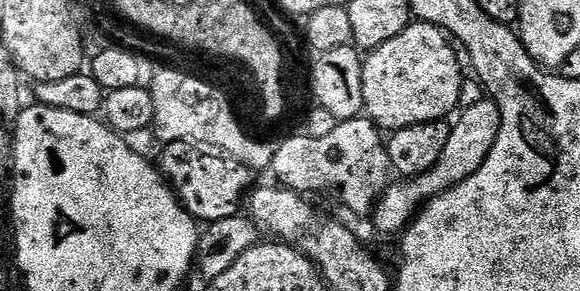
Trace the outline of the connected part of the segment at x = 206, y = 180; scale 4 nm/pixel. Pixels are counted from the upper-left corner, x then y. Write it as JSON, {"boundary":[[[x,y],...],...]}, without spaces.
{"boundary":[[[171,141],[164,146],[159,168],[162,177],[175,190],[181,203],[198,222],[208,223],[238,216],[241,200],[254,188],[254,170],[235,158],[222,155],[196,141]]]}

